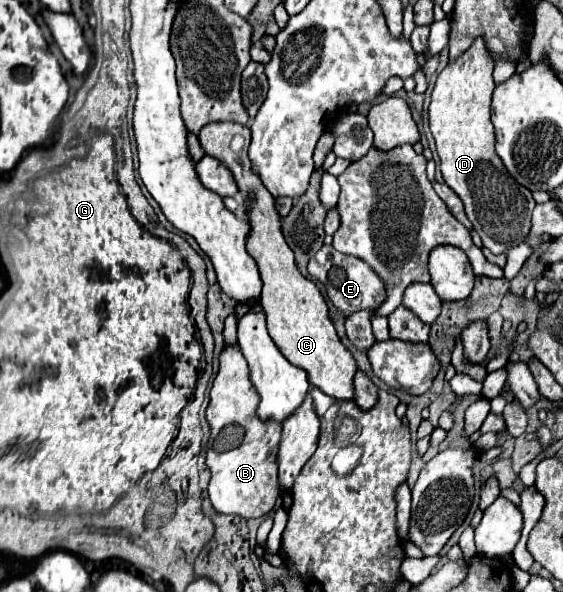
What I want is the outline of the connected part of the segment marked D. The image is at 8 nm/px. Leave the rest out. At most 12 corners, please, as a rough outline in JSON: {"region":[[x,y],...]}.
{"region":[[483,38],[437,76],[429,126],[483,246],[527,238],[535,200],[495,152]]}

